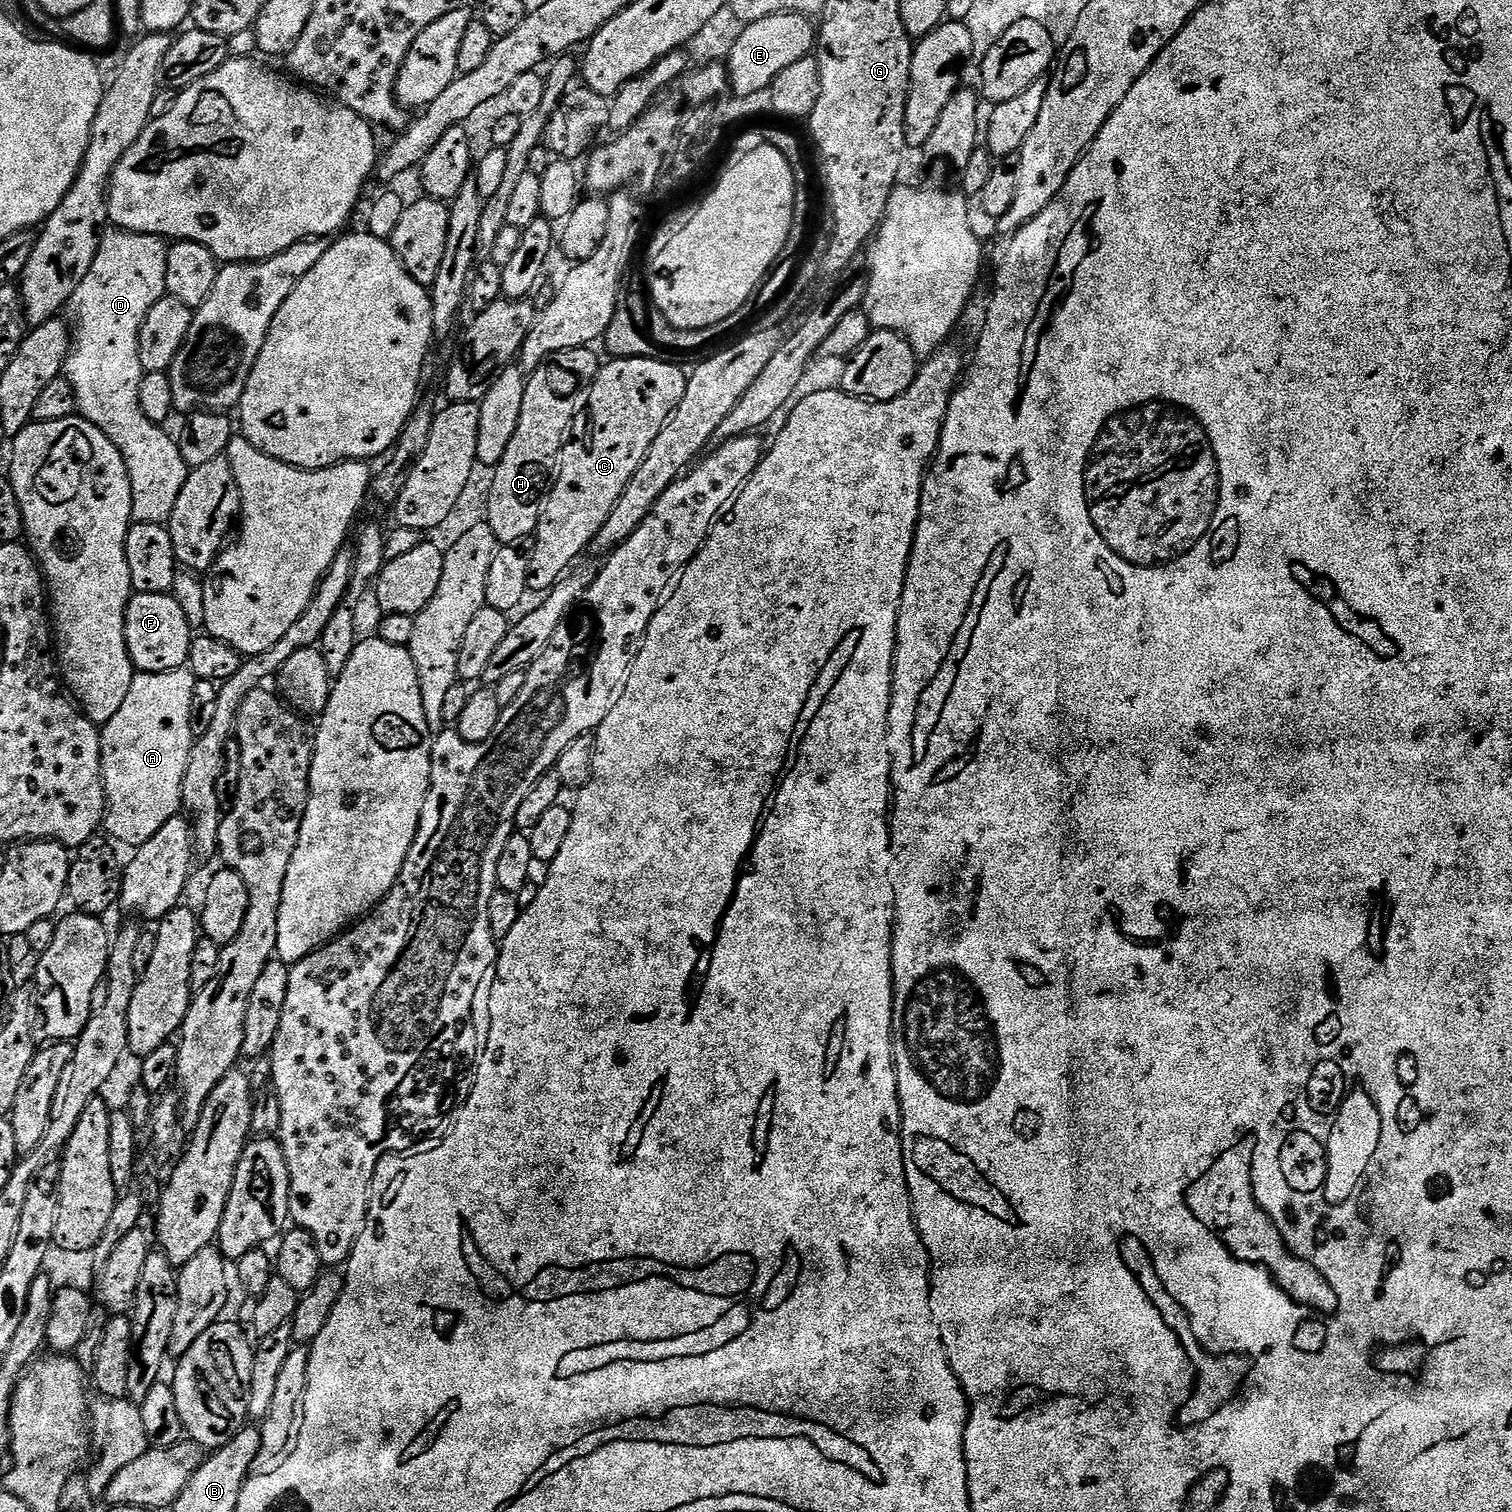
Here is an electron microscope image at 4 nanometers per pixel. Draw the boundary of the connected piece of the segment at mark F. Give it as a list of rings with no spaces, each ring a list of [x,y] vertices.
[[[135,593],[126,610],[126,646],[136,672],[172,672],[187,665],[194,629],[186,622],[182,606],[169,593]]]

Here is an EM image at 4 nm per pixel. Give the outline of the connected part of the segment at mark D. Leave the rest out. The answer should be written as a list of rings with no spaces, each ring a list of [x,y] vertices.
[[[123,230],[105,231],[100,238],[98,254],[90,270],[86,270],[86,278],[78,282],[78,290],[74,290],[70,301],[70,324],[74,331],[72,348],[62,373],[70,386],[74,386],[77,413],[98,426],[98,430],[102,430],[102,434],[106,434],[106,438],[118,446],[118,454],[122,454],[122,462],[126,462],[126,470],[130,474],[132,519],[138,524],[167,525],[174,502],[178,502],[178,494],[182,494],[182,486],[186,486],[190,471],[180,453],[179,443],[173,437],[171,440],[161,425],[150,422],[150,418],[142,414],[142,406],[138,406],[138,386],[142,386],[145,373],[138,358],[138,334],[150,306],[154,306],[154,302],[166,294],[168,250],[169,245],[158,236]]]

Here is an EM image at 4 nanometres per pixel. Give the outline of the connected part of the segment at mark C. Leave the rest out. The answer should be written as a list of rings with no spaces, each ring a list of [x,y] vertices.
[[[637,356],[629,360],[612,358],[601,367],[586,401],[592,429],[584,440],[569,439],[565,443],[552,488],[538,518],[532,540],[529,593],[547,593],[564,579],[577,563],[575,560],[592,548],[592,540],[606,526],[606,518],[610,518],[610,510],[614,510],[622,490],[626,490],[626,482],[642,466],[650,442],[658,438],[658,430],[662,430],[678,402],[682,402],[688,376],[680,368],[683,367],[676,362]]]

